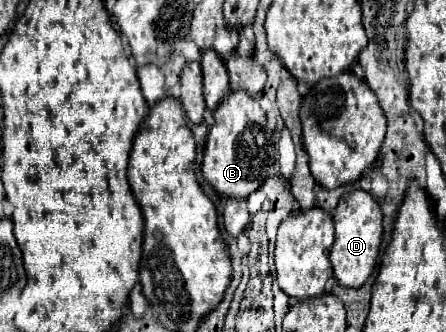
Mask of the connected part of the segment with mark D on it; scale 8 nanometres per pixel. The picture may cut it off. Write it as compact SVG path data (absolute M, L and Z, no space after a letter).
M356 189L352 193L342 195L342 199L340 199L340 203L332 215L334 215L334 227L336 227L334 247L330 251L334 277L342 287L358 289L368 281L368 277L372 275L376 261L378 261L378 253L380 253L380 245L382 245L382 233L384 233L380 205L378 205L378 201L374 201L370 197L370 193Z

